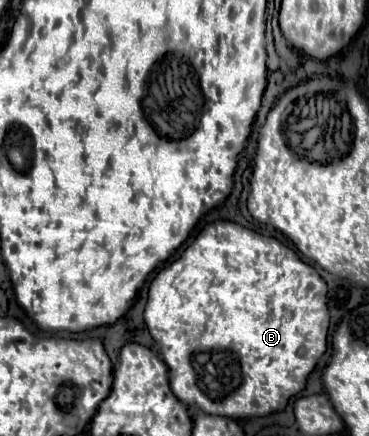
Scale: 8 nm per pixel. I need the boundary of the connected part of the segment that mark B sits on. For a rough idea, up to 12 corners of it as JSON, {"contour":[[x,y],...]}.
{"contour":[[214,221],[148,291],[186,405],[280,411],[326,351],[326,283]]}

